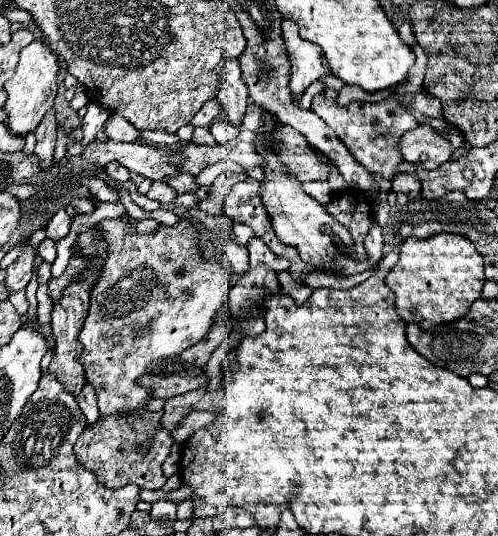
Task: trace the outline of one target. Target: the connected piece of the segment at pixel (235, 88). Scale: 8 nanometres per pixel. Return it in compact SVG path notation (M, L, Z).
M238 59L224 61L222 75L220 75L218 101L222 103L222 111L226 113L226 121L232 125L240 125L244 111L248 107L248 89L242 81Z

